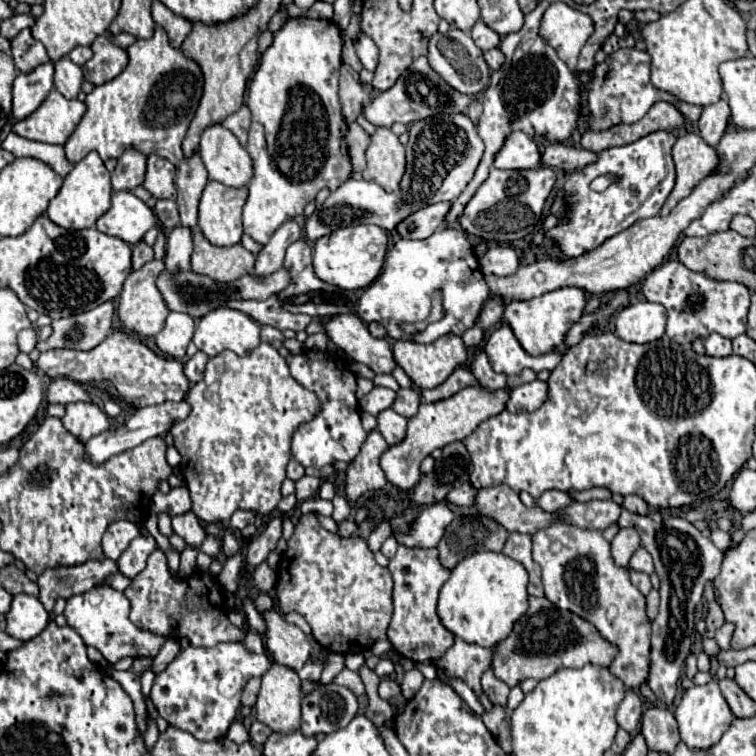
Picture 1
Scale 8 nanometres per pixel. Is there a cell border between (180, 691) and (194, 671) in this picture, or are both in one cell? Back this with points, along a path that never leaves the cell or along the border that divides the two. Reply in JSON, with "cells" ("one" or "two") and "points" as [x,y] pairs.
{"cells":"one","points":[[184,680]]}

